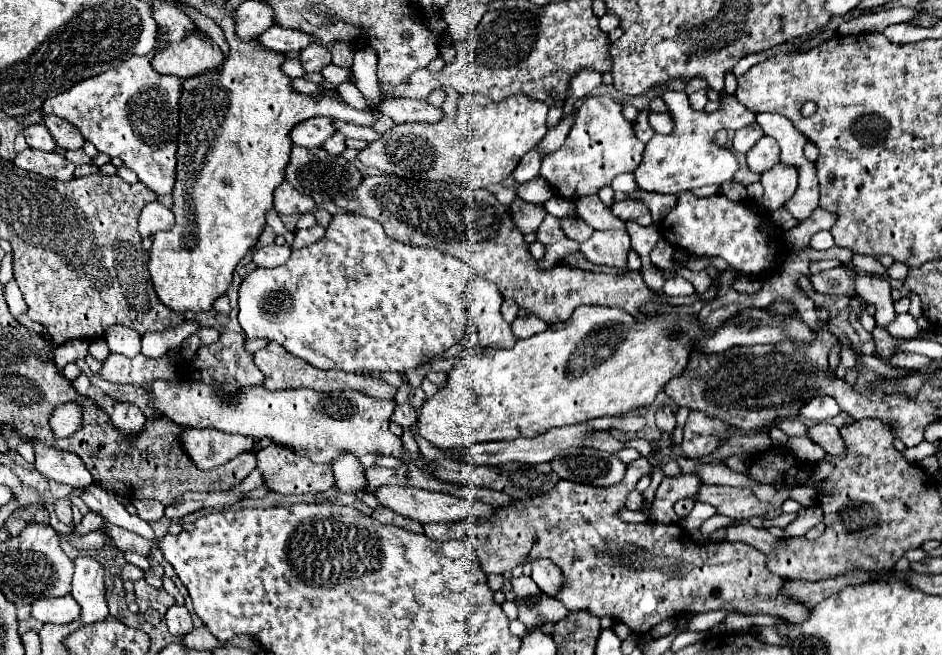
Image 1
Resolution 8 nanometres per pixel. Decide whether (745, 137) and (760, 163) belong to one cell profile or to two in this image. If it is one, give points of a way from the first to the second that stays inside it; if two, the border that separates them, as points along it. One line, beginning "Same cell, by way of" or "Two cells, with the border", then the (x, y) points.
Two cells, with the border (746, 155), (748, 150), (765, 135)

